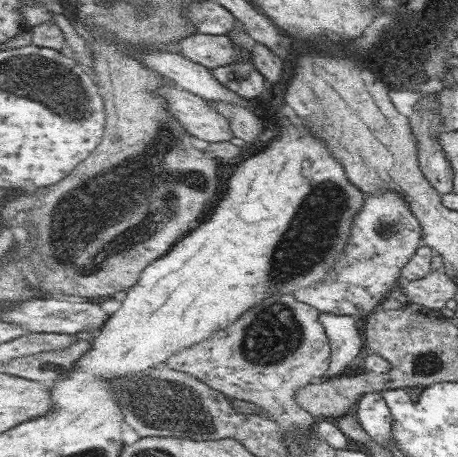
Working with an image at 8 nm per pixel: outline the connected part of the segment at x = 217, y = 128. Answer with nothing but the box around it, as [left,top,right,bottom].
[156,82,233,143]

